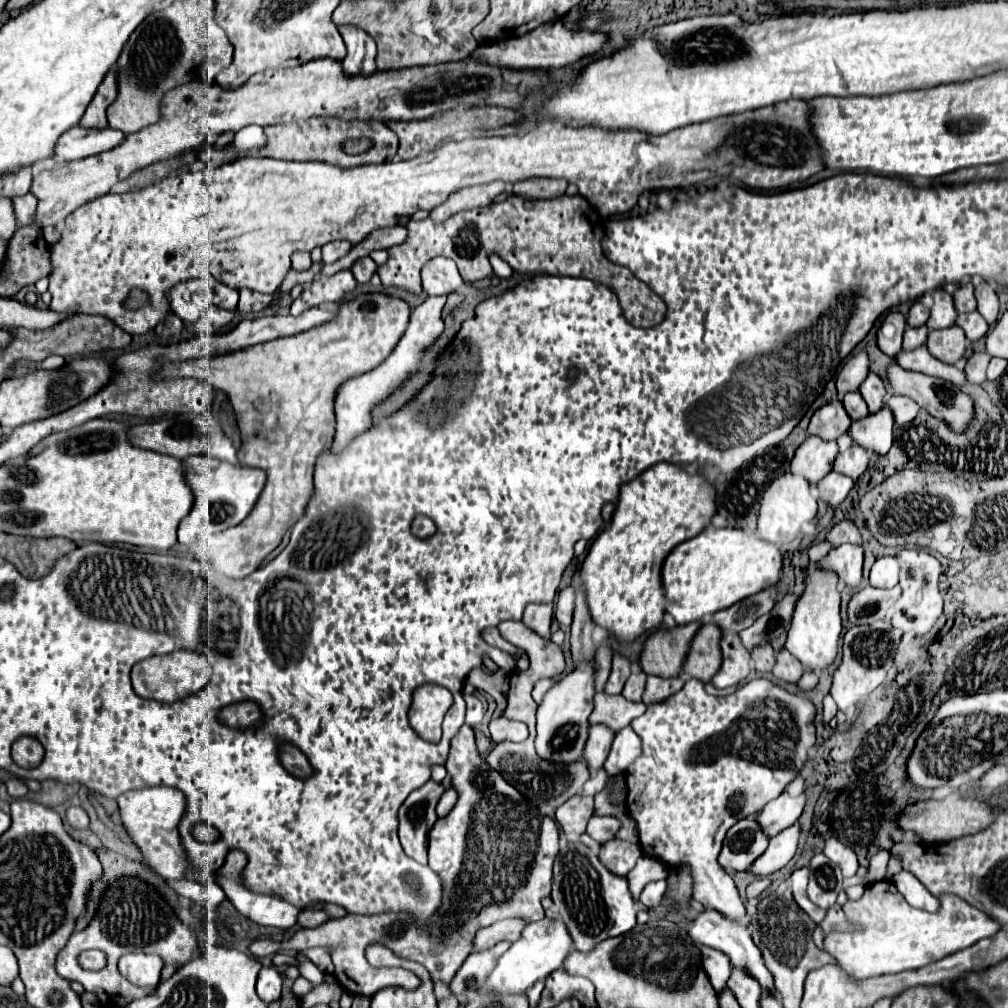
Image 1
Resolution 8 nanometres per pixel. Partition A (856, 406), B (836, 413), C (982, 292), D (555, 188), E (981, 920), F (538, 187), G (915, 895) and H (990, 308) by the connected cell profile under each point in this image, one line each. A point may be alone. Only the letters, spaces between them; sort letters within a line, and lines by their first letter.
A
B
C H
D F
E
G

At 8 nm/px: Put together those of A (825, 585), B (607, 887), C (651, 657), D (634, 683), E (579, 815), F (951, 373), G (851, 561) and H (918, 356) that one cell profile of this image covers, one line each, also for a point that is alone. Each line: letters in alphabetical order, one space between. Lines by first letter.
A
B
C
D
E
F H
G

